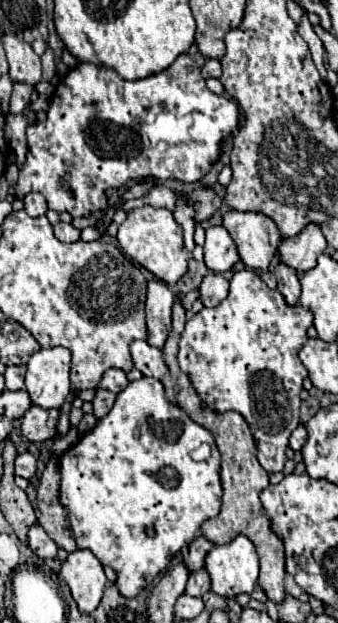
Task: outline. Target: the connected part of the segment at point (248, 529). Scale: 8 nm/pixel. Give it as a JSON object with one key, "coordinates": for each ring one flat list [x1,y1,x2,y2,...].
{"coordinates":[[176,301,174,309,172,309,172,331,166,339,166,345,162,349,164,353,164,361,170,369,172,381,174,381,174,391,176,391,176,403,186,411,186,415,196,421,198,425,206,427,218,445,218,451,222,455,222,487,224,487,224,497,222,497,222,509,218,513,218,517,208,519,202,523,202,535,216,543,216,545,226,545,230,543,236,535,246,535,258,553,260,559,260,577,258,577,258,585,262,587,262,591,268,595,270,601,274,603,282,603,286,593,284,593,284,549,282,549,282,541,280,537,270,529,270,521,264,515,262,503,258,499,260,491,266,489,266,485,270,485,268,481,268,473,262,469,262,465,256,459,256,443,254,437,248,429,248,423,244,421,244,417,240,413,228,411,228,413,214,413,210,411,200,397,196,395,194,387,190,385,190,379,180,371,178,367,178,341,180,341,180,333,184,331,186,325,186,311,180,305,180,301]]}

